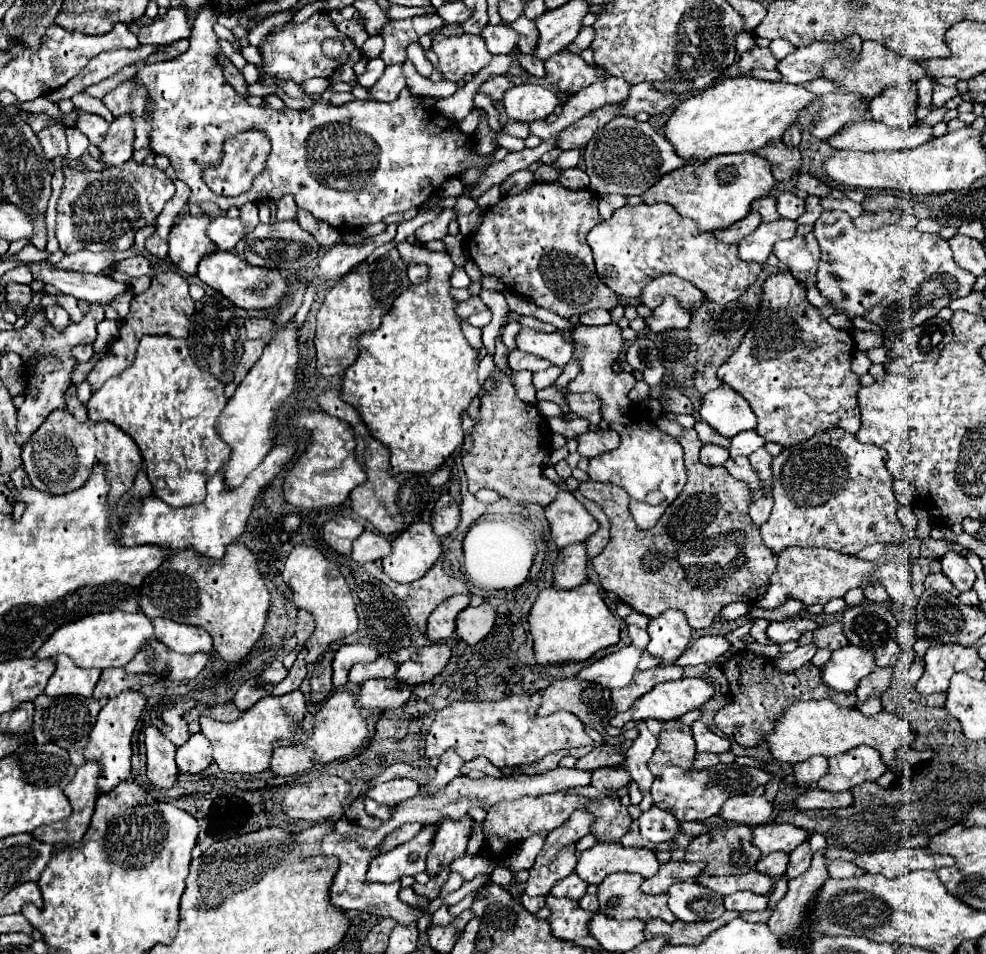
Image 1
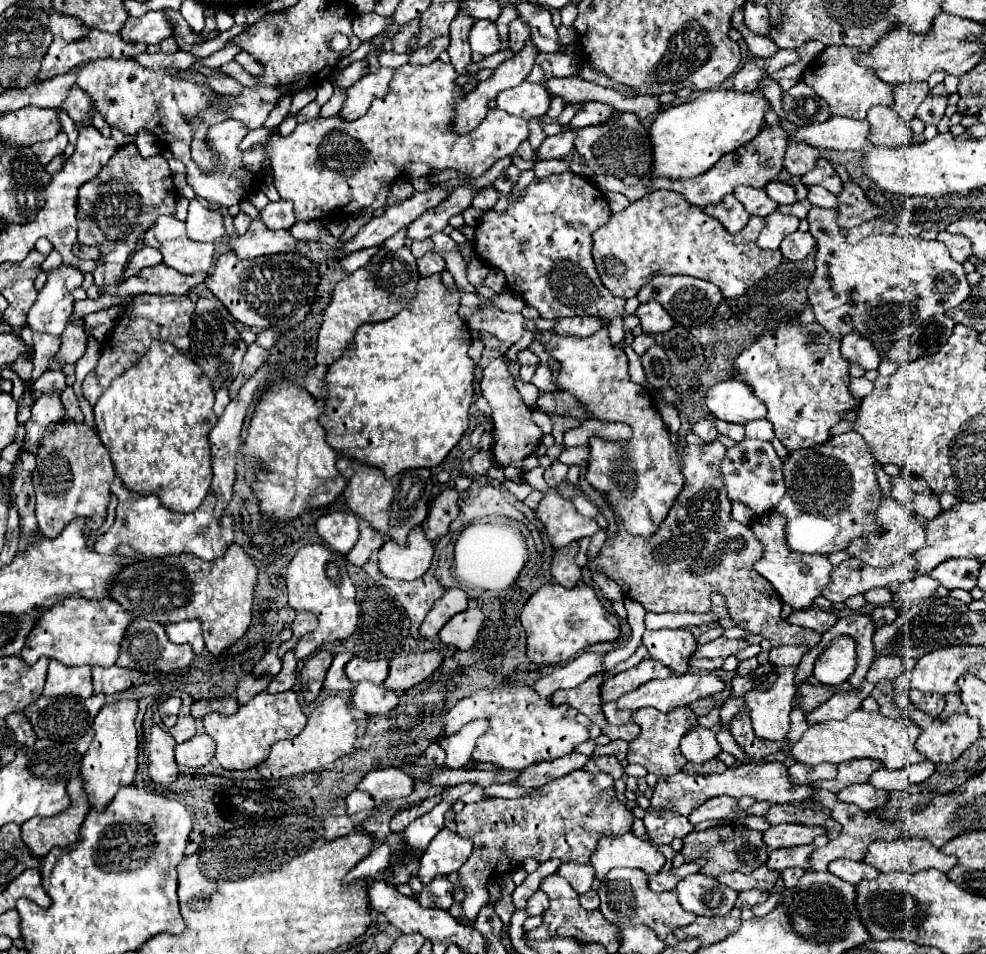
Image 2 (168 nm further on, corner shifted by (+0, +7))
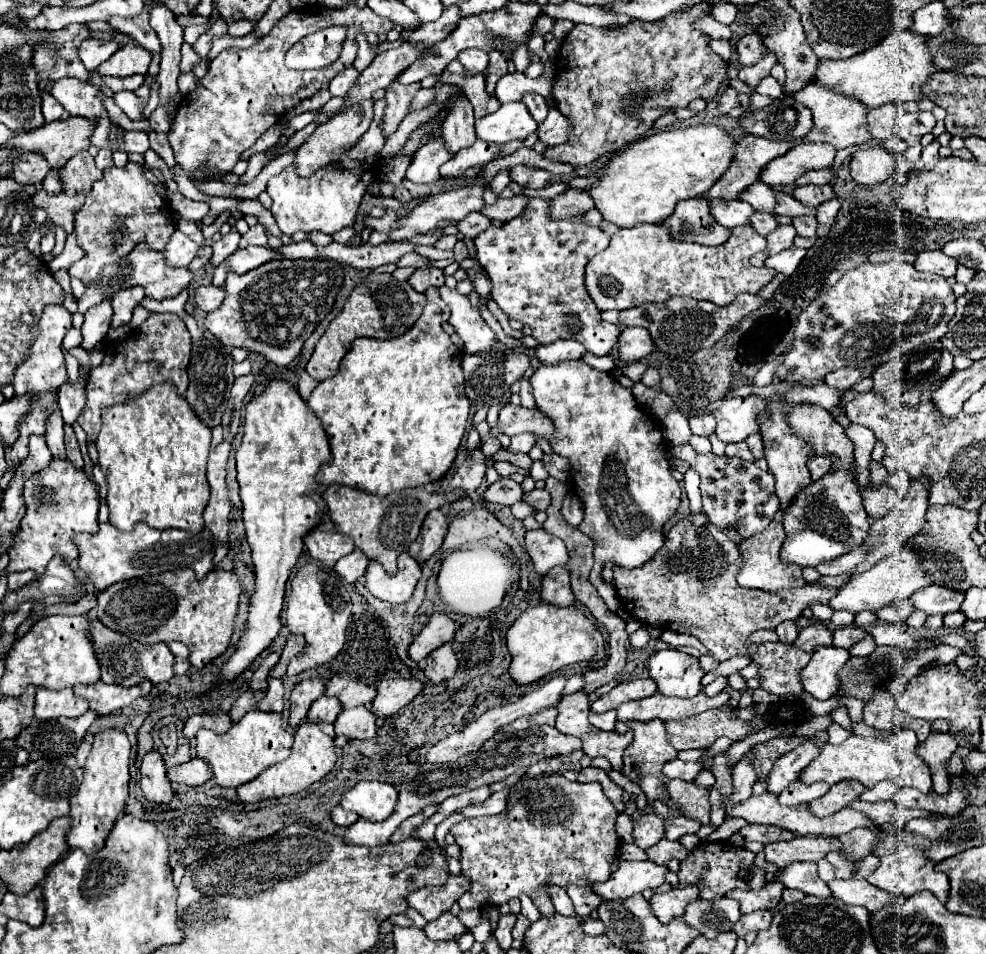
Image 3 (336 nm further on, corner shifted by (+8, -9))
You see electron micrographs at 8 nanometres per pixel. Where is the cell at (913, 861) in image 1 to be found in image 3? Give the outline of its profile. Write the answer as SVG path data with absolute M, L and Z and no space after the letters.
M904 846L892 854L882 856L880 866L866 880L876 888L886 890L892 896L912 896L920 890L930 890L942 904L948 900L948 890L950 890L948 876L942 872L936 872L932 860L928 860L928 856L918 846Z

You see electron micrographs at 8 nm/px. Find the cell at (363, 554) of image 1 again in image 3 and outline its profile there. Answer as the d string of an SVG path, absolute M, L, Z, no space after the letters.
M356 548L352 554L348 554L348 556L344 556L344 558L338 560L336 566L334 566L334 570L336 570L336 574L340 578L344 578L346 582L352 584L352 582L356 582L358 578L362 578L366 574L368 564L370 564L370 560L366 558L366 554Z

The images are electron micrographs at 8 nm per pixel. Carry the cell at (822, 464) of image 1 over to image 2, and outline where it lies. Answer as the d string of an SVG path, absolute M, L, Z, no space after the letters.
M846 432L826 444L796 450L784 460L786 494L776 510L788 518L786 544L802 554L830 554L846 550L848 544L866 532L878 532L874 512L880 502L880 486L874 474L874 454L864 438Z

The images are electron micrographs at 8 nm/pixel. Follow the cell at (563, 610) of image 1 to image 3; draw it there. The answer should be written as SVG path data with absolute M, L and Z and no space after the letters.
M538 604L520 614L520 618L508 628L508 650L512 654L510 676L516 684L538 682L544 676L576 662L596 662L606 656L604 636L596 624L576 606L556 608L552 604Z

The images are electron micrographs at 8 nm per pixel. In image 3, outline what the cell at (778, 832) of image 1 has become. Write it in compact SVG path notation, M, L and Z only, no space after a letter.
M800 836L788 842L772 842L764 846L766 862L776 864L778 868L784 868L792 862L804 862L804 860L822 860L826 852L836 850L840 852L840 842L836 838L824 838L824 836Z

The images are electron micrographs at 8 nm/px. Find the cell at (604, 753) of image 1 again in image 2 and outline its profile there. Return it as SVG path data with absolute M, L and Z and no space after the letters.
M572 752L564 758L558 760L550 760L550 762L540 762L540 764L532 764L528 766L516 780L512 780L514 784L520 784L522 788L534 788L534 786L542 786L548 780L560 778L572 770L578 770L586 764L586 756Z

